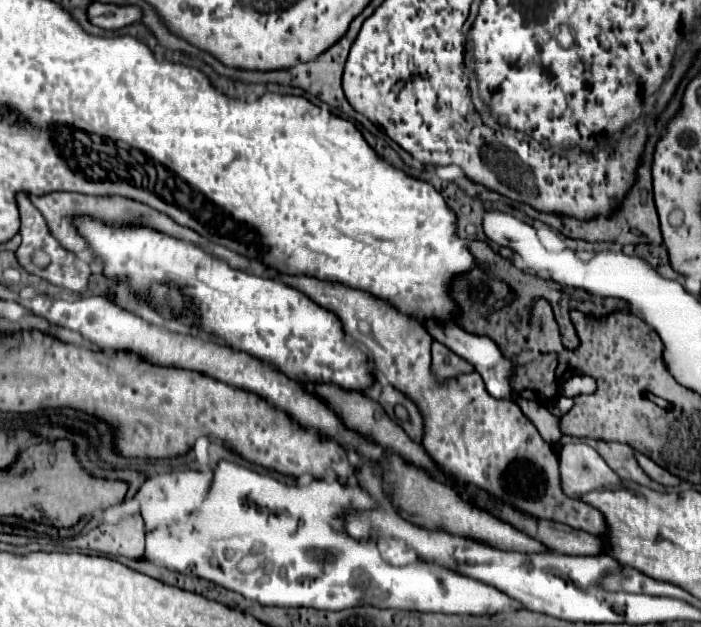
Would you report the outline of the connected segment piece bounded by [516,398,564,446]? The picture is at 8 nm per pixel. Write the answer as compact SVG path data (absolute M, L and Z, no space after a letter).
M518 398L516 402L518 402L518 406L522 406L522 412L526 414L526 418L536 422L536 428L542 434L542 438L546 442L550 442L552 446L558 446L560 438L564 436L562 430L558 430L560 428L558 416L554 416L552 412L548 412L544 406L540 406L536 402L528 402L528 400L522 400L522 398Z

